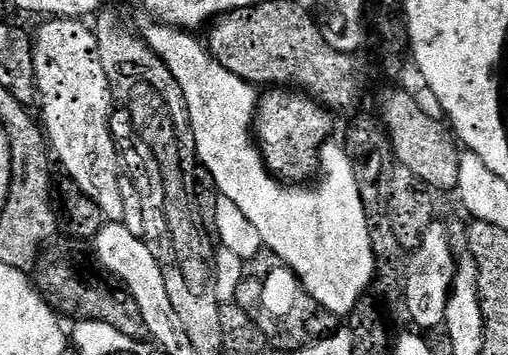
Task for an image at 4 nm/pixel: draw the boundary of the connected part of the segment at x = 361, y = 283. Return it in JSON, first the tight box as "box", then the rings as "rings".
{"box":[141,24,375,316],"rings":[[[154,24],[147,31],[141,34],[142,39],[146,42],[148,48],[157,55],[167,66],[169,72],[176,78],[176,82],[181,88],[183,93],[183,99],[187,102],[187,115],[191,121],[191,131],[195,137],[195,157],[198,165],[209,172],[209,176],[213,176],[213,180],[217,184],[220,195],[228,198],[237,204],[237,208],[245,214],[246,219],[254,225],[255,228],[261,234],[261,240],[263,241],[264,247],[269,251],[272,250],[276,254],[278,261],[290,268],[290,270],[299,277],[299,283],[306,288],[309,292],[309,296],[313,296],[313,300],[317,300],[319,306],[323,306],[330,312],[330,314],[336,316],[350,315],[358,304],[359,299],[364,294],[368,293],[369,287],[372,283],[372,279],[375,277],[375,256],[371,242],[369,238],[369,229],[366,223],[365,209],[361,200],[361,192],[358,191],[358,176],[357,166],[352,158],[346,153],[344,147],[335,140],[328,140],[323,143],[323,148],[319,152],[317,159],[317,174],[319,183],[316,186],[307,186],[311,184],[284,184],[280,179],[276,178],[270,170],[267,169],[267,164],[263,160],[263,155],[257,145],[257,139],[253,133],[253,127],[255,124],[255,111],[257,109],[257,90],[256,87],[252,86],[250,82],[241,80],[237,76],[233,76],[233,72],[229,72],[225,68],[221,68],[221,64],[216,62],[211,57],[210,53],[205,49],[204,43],[199,42],[195,38],[190,38],[190,33],[184,32],[182,29],[174,28],[166,24]]]}

